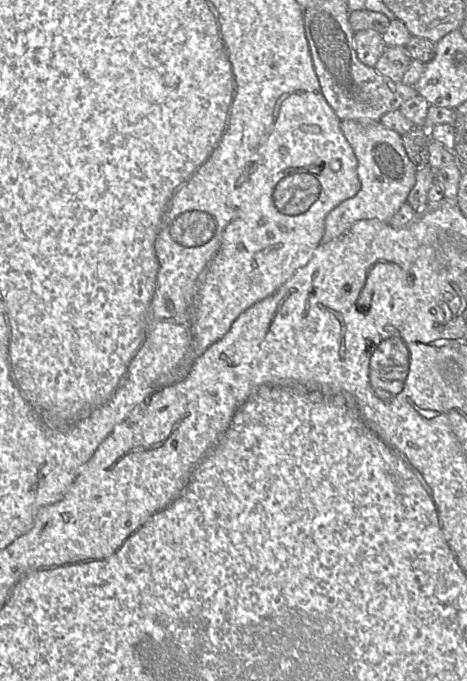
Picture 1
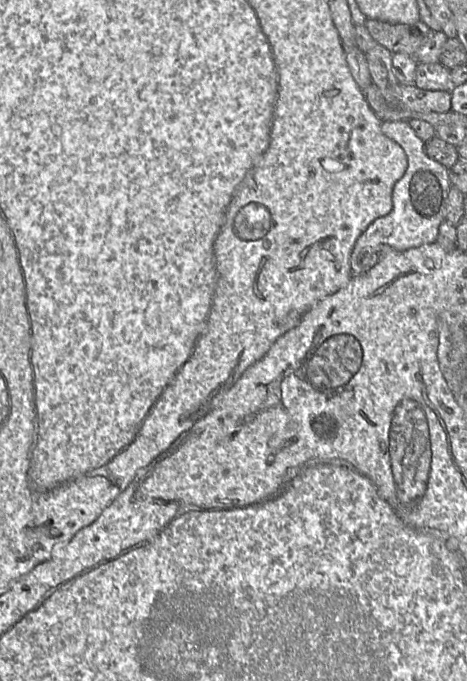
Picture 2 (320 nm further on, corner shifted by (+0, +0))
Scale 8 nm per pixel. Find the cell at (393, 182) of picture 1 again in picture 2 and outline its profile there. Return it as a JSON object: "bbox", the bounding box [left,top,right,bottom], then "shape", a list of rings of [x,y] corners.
{"bbox":[350,121,451,276],"shape":[[[408,121],[382,122],[381,131],[402,147],[408,165],[405,174],[394,185],[391,212],[375,219],[358,237],[350,256],[352,276],[364,274],[373,267],[383,245],[405,251],[436,242],[439,226],[445,219],[446,200],[451,187],[448,169],[426,154],[425,143],[416,135]]]}

